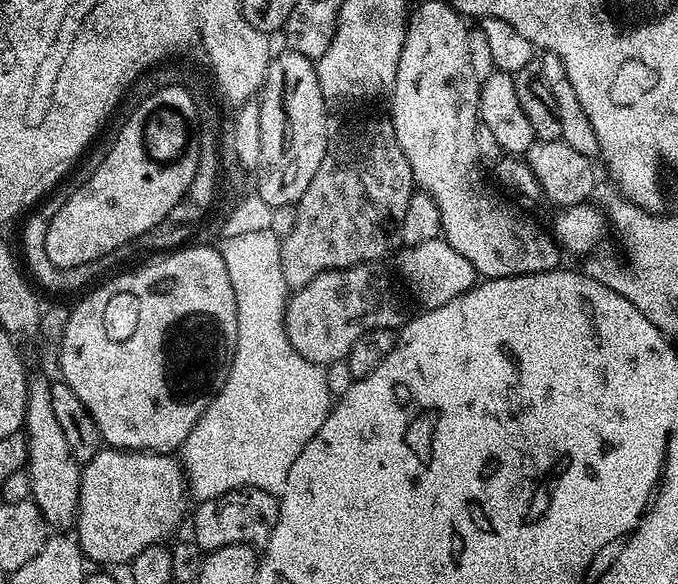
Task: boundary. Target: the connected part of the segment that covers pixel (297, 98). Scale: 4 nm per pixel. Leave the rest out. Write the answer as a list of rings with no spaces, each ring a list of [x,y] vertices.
[[[284,50],[281,56],[273,55],[258,103],[262,154],[255,173],[255,191],[272,209],[295,204],[302,198],[306,186],[310,186],[314,174],[318,174],[318,166],[322,166],[322,158],[328,153],[330,143],[330,104],[320,89],[315,63],[291,50]]]

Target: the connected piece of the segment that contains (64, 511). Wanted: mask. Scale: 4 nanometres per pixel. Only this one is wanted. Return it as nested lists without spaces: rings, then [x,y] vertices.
[[[29,432],[27,442],[26,473],[30,480],[32,501],[41,511],[47,525],[54,530],[64,532],[75,525],[77,496],[80,493],[80,464],[70,452],[64,433]]]

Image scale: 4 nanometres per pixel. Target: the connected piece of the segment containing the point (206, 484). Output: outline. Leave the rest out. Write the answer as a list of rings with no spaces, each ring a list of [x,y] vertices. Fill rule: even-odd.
[[[266,228],[223,237],[220,242],[218,251],[224,260],[226,274],[230,274],[230,286],[236,299],[236,347],[232,350],[232,362],[223,384],[219,385],[207,410],[178,449],[187,491],[196,502],[221,496],[235,488],[257,488],[273,494],[283,492],[286,474],[290,474],[294,458],[298,458],[306,442],[318,434],[330,411],[325,369],[298,354],[288,341],[288,331],[284,328],[290,286],[282,274],[281,237]]]

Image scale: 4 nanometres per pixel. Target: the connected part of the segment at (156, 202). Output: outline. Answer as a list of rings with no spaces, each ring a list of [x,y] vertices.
[[[179,85],[156,88],[128,116],[120,128],[120,137],[112,149],[100,160],[100,165],[88,173],[88,180],[54,214],[46,231],[47,257],[54,266],[62,268],[80,267],[94,262],[103,255],[118,251],[123,244],[136,242],[139,236],[168,220],[168,215],[186,195],[188,187],[198,170],[200,138],[198,135],[198,111],[188,90]]]

